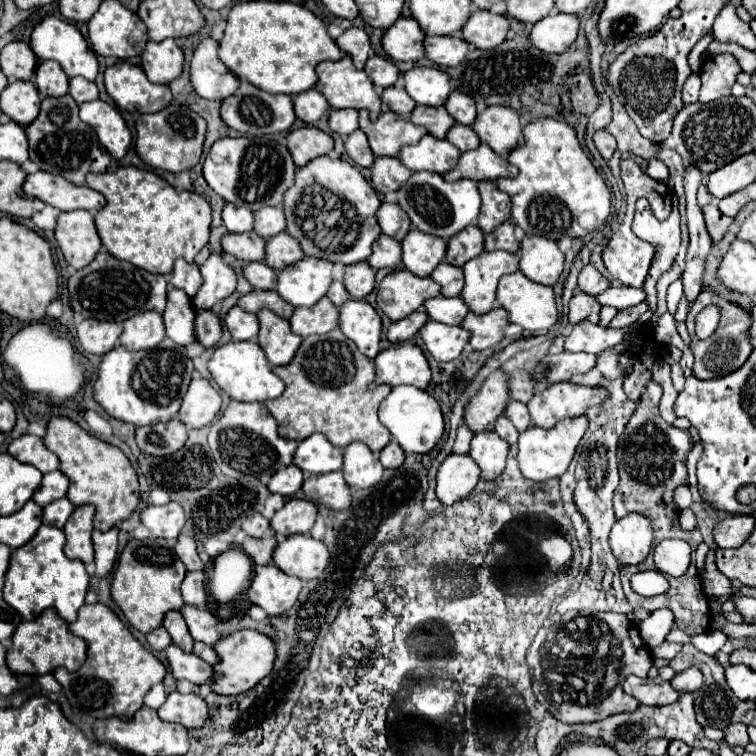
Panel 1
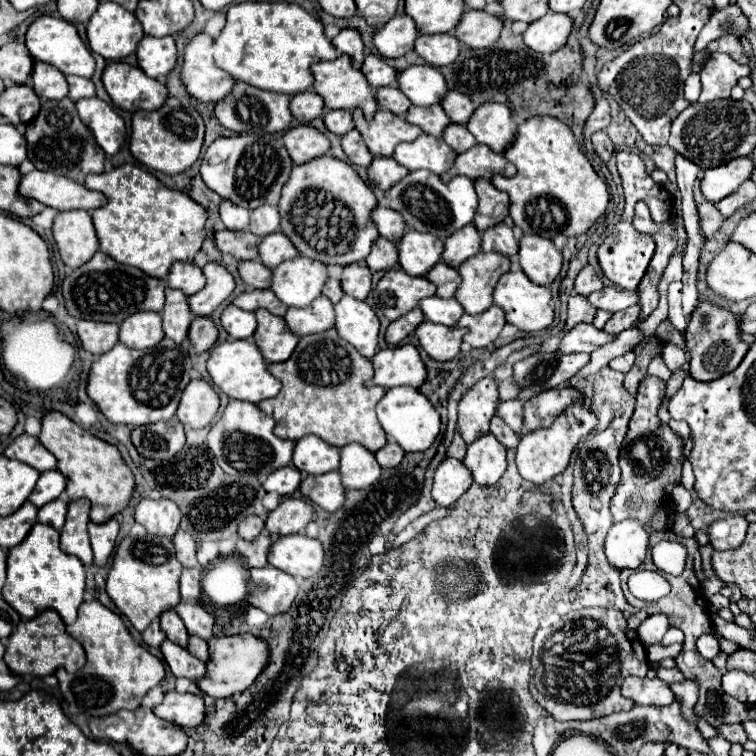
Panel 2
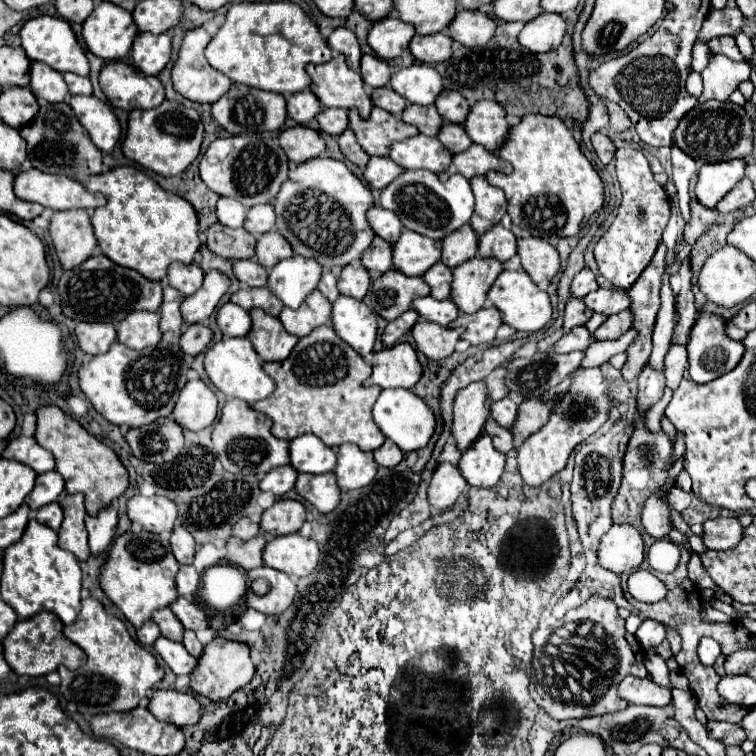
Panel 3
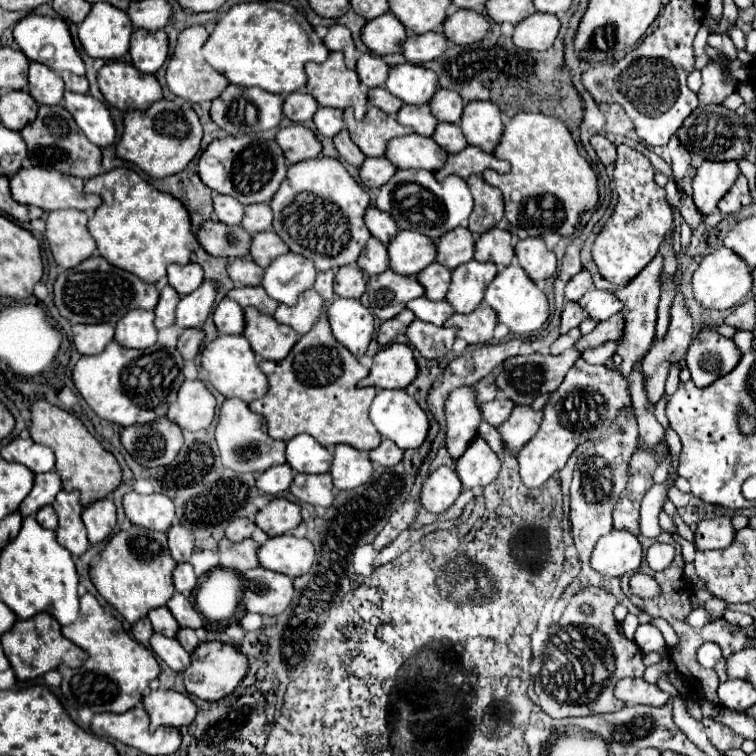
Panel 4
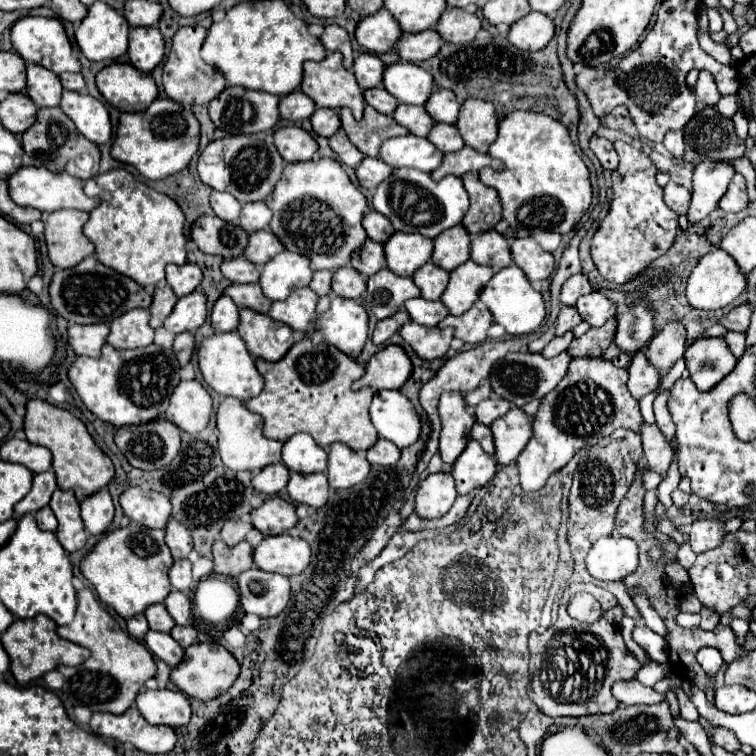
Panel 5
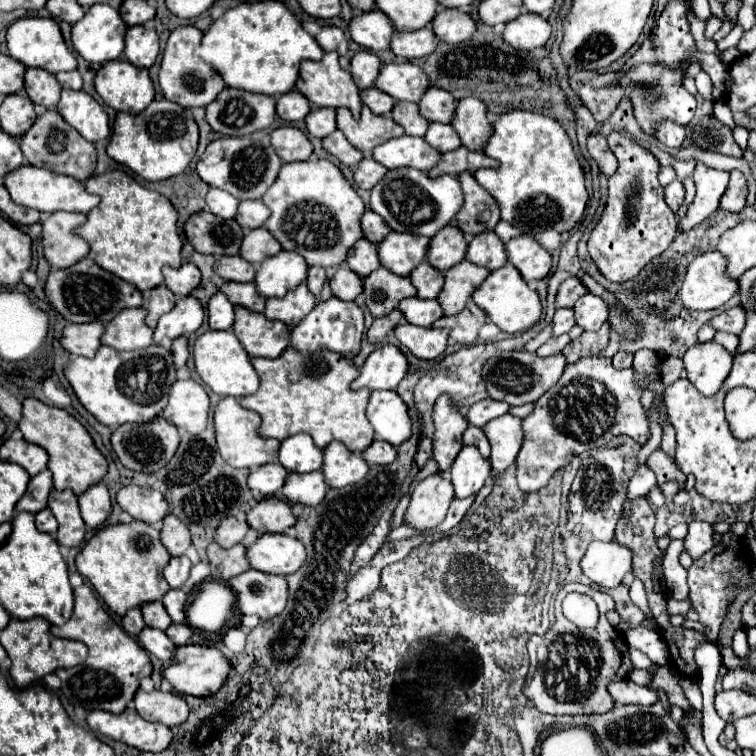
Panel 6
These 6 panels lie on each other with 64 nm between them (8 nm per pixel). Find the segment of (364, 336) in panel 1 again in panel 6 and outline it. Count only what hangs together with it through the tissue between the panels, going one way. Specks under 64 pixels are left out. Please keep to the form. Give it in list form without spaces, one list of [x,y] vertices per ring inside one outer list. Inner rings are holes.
[[[332,296],[326,302],[318,302],[314,310],[296,326],[292,328],[290,346],[298,350],[314,352],[316,348],[326,348],[340,352],[344,358],[352,360],[360,352],[360,342],[364,334],[364,312],[356,302],[344,302],[336,296]]]

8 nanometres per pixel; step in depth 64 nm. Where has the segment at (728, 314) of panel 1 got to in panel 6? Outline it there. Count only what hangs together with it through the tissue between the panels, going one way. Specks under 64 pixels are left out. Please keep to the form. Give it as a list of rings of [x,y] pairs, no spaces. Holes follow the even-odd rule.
[[[698,342],[684,354],[688,380],[704,394],[712,396],[720,390],[732,368],[734,356],[718,342]]]

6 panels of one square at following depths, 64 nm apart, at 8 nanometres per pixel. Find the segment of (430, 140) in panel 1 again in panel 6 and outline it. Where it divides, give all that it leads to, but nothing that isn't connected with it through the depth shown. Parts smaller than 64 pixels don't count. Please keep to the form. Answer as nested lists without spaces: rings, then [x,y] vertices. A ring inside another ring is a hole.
[[[404,134],[400,138],[392,138],[376,146],[372,158],[384,164],[388,170],[408,166],[408,168],[428,172],[438,164],[440,152],[436,152],[436,148],[432,148],[424,138]]]

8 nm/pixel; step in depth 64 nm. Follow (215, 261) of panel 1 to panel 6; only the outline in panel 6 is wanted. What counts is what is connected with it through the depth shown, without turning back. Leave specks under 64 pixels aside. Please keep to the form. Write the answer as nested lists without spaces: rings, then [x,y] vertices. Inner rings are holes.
[[[184,296],[176,302],[176,306],[164,314],[154,328],[154,344],[160,344],[162,338],[178,338],[178,336],[188,336],[196,332],[202,326],[204,320],[204,308],[198,298]]]

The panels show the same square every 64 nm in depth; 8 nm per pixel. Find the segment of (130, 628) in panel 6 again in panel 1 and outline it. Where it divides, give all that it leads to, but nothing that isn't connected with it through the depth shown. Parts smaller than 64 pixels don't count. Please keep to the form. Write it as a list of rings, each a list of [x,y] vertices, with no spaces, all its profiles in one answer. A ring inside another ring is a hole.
[[[164,626],[156,628],[154,632],[150,632],[148,636],[148,644],[152,646],[152,650],[166,650],[168,644],[172,644],[172,638],[168,636],[168,630]]]

